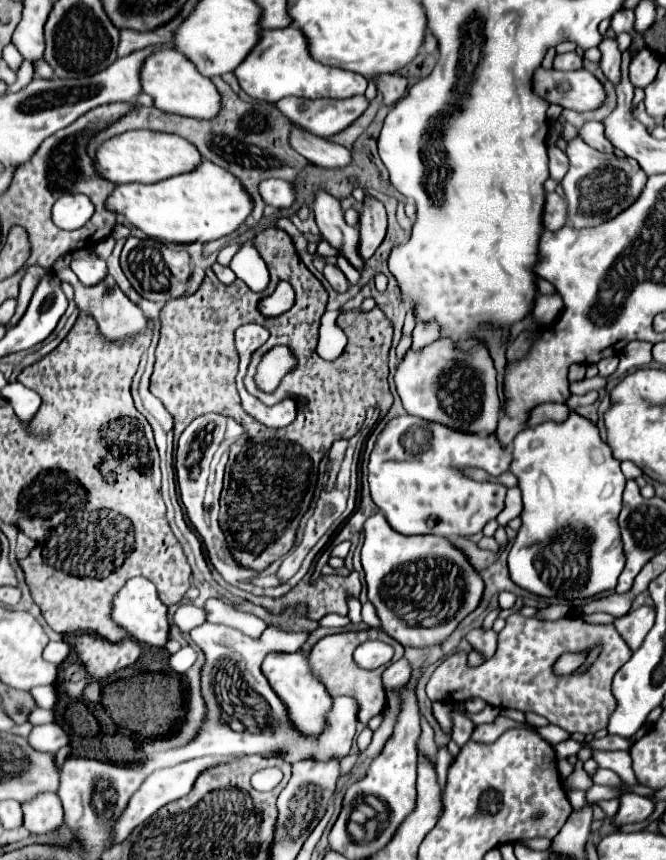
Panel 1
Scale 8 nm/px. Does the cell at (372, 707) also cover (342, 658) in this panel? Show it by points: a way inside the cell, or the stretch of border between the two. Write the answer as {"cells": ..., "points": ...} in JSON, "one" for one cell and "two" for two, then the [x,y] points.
{"cells":"one","points":[[360,682]]}

